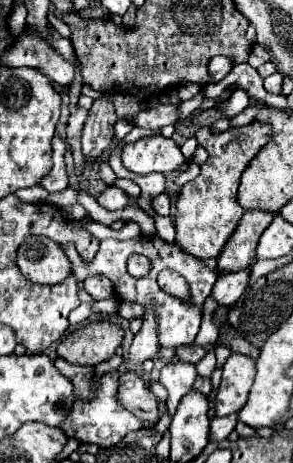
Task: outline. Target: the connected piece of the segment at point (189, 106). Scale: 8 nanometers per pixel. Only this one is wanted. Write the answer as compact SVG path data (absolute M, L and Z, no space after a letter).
M200 91L200 93L196 93L192 99L180 103L180 109L182 109L182 117L180 117L180 119L186 119L190 113L194 113L194 111L204 103L204 99L206 99L206 95Z

